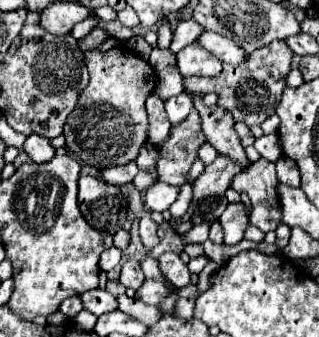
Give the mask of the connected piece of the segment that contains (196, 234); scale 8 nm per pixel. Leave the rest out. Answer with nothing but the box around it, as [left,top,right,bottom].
[185,220,215,244]

